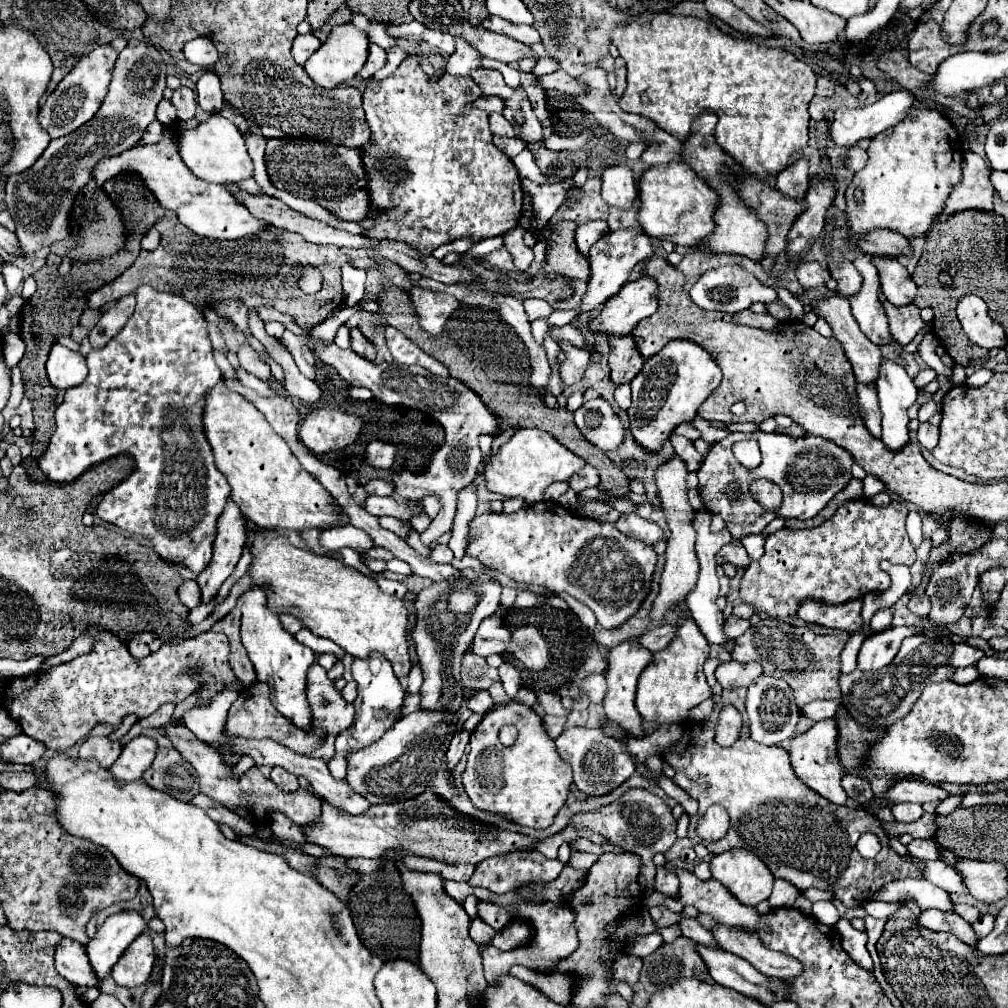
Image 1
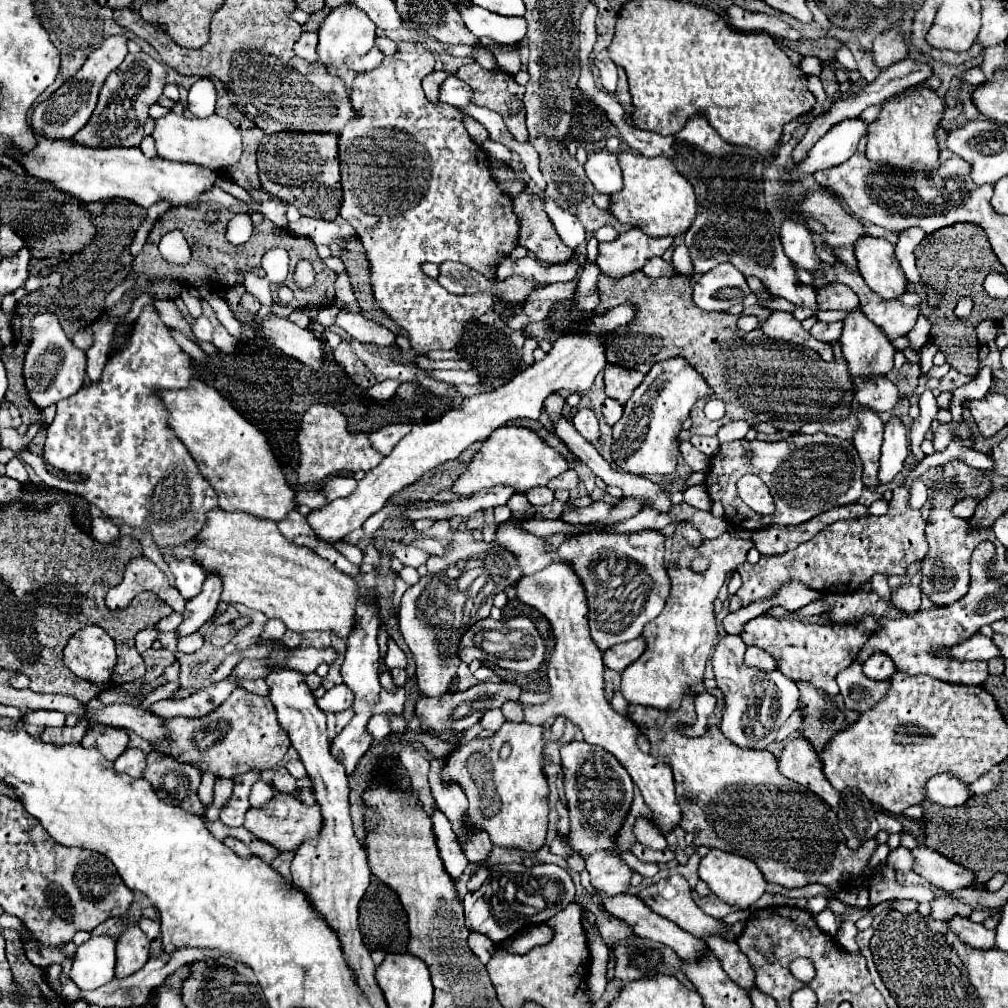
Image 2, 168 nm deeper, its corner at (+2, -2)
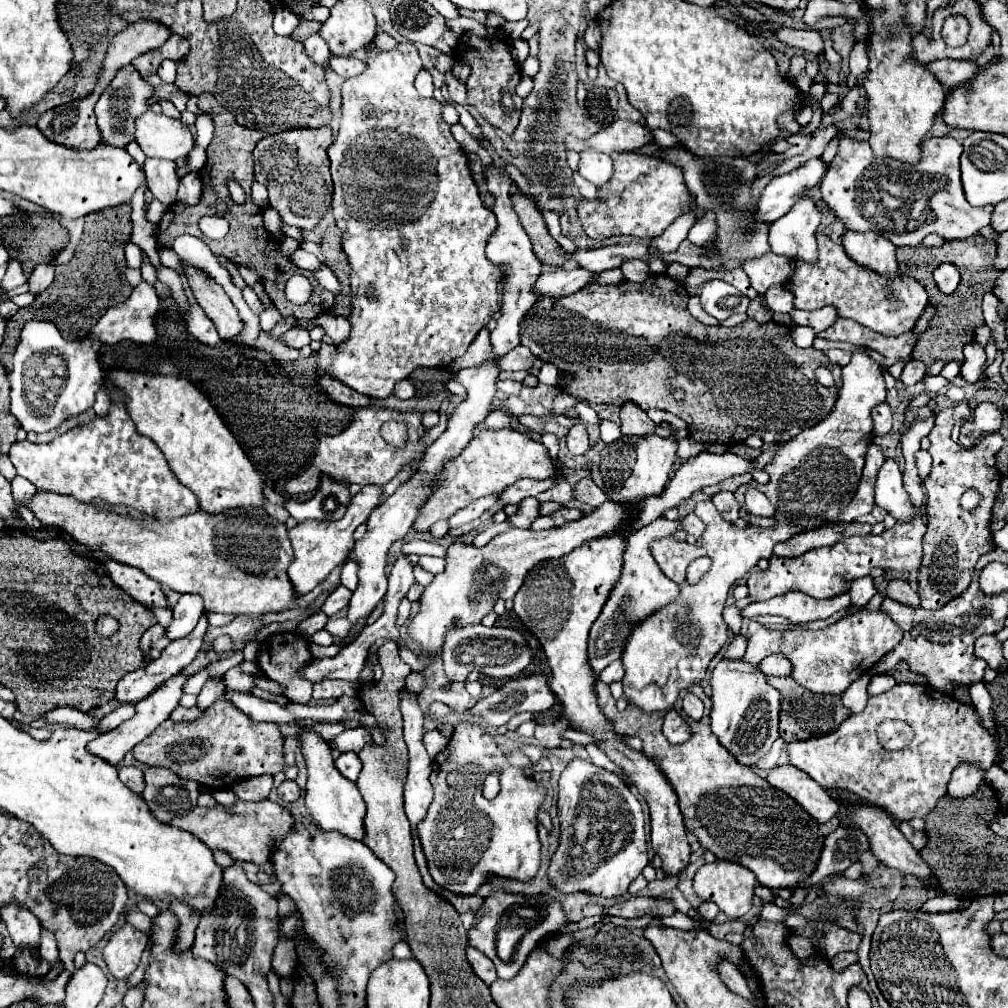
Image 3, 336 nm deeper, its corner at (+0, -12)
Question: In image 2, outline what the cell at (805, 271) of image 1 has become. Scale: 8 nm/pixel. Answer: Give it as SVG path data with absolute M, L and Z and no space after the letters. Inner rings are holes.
M786 219L780 225L780 241L784 247L786 257L806 269L806 271L816 271L820 265L820 259L814 251L814 243L812 243L812 233L808 231L808 227L804 223L798 223L794 219Z

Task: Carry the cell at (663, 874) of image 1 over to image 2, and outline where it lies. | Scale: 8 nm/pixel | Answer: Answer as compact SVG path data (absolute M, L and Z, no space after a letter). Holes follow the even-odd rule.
M670 875L670 877L666 877L666 879L660 879L658 883L646 887L646 889L640 889L636 895L638 895L638 899L642 899L650 909L654 909L654 913L658 913L658 915L670 919L672 923L676 923L678 927L682 927L686 933L692 933L692 935L696 935L696 937L702 937L702 935L706 935L706 933L720 935L722 931L732 931L732 933L738 937L738 935L742 933L742 929L744 929L744 923L742 923L742 921L730 927L730 925L722 925L722 923L720 923L718 919L714 919L714 917L704 915L702 909L700 909L700 907L694 903L694 899L690 897L690 885L688 885L688 881L686 881L682 875Z

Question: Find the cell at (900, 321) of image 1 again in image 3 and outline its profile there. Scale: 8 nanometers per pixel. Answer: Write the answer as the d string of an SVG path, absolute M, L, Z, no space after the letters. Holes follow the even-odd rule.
M818 233L818 261L808 265L804 261L796 261L796 271L786 281L786 289L790 289L796 297L796 309L820 309L824 305L834 305L838 315L844 319L852 319L884 337L896 337L906 331L912 331L916 319L922 315L928 293L926 289L906 275L898 275L892 281L886 277L876 277L876 273L868 273L868 269L860 269L850 257L844 253L842 245L830 241L830 237Z

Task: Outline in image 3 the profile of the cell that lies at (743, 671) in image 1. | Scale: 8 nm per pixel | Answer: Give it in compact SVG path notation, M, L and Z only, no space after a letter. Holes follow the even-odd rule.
M768 655L768 657L764 657L756 667L758 667L766 677L770 677L770 675L786 677L786 675L790 675L790 671L792 671L790 661L784 659L782 655Z

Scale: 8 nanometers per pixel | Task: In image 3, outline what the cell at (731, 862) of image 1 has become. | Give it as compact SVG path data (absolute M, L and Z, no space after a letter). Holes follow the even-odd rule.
M722 859L702 865L694 877L696 895L714 901L728 919L740 919L750 911L756 885L758 881L750 869Z

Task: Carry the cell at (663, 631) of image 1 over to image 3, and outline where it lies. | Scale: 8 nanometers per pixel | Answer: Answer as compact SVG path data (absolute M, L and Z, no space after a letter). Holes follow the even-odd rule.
M614 661L614 663L610 663L598 677L600 677L600 681L604 681L604 683L622 681L622 677L624 677L624 665L622 665L622 661Z

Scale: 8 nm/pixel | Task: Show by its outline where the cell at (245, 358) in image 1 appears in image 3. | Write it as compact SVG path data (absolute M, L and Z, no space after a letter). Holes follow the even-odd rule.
M192 305L188 315L186 315L186 327L188 331L204 345L218 345L220 337L216 331L216 325L212 325L212 321L208 321L208 317L204 315L204 311L198 305Z

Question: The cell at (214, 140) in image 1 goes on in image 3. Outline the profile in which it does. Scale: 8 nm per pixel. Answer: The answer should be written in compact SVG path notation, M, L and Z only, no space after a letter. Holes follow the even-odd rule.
M152 111L138 117L136 143L148 157L170 161L186 159L196 145L190 129L180 119L170 119Z

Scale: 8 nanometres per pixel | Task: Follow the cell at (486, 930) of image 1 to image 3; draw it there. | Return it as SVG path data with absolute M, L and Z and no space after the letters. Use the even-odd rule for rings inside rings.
M468 947L466 949L466 957L468 957L468 963L472 965L472 969L474 969L474 973L486 983L486 985L490 985L492 981L496 981L496 969L494 969L494 965L492 965L492 961L484 955L484 953L480 953L478 949L474 949L474 947Z

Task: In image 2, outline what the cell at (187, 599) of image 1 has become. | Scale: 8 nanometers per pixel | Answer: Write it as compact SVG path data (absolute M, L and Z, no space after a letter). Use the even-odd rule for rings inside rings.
M144 555L130 559L130 563L126 565L126 571L124 571L124 581L118 587L108 591L106 605L112 611L124 609L130 603L130 599L140 591L152 591L164 603L168 603L174 611L178 611L178 613L184 611L186 601L182 599L178 589L168 585L166 575L156 565L152 565L152 561Z

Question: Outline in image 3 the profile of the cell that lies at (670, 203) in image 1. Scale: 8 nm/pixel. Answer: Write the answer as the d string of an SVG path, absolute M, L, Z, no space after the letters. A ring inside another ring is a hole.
M626 151L612 153L612 159L614 159L614 177L604 189L598 189L598 201L584 201L578 207L578 215L588 237L592 239L606 239L612 235L634 235L640 239L658 237L668 229L668 225L674 223L678 215L688 213L688 209L692 207L692 197L684 185L682 171L676 165L664 163L658 157L644 157Z

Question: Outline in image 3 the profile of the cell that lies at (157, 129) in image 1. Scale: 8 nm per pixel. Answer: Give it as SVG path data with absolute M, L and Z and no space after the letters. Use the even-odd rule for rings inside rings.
M146 159L144 171L148 179L148 189L154 193L154 197L164 205L172 205L176 201L176 191L178 191L176 163Z

